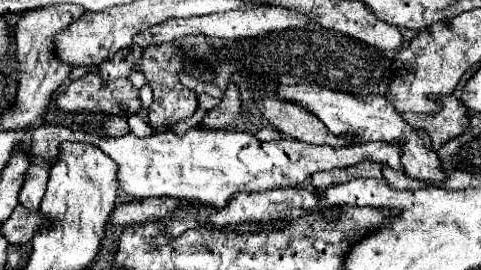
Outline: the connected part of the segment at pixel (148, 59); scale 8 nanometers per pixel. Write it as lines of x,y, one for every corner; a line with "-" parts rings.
152,44
142,50
142,60
138,70
146,76
153,91
153,102
150,106
150,126
152,128
170,128
176,122
190,118
196,112
196,94
184,88
178,80
178,70
186,70
182,66
182,54
178,52
176,44

